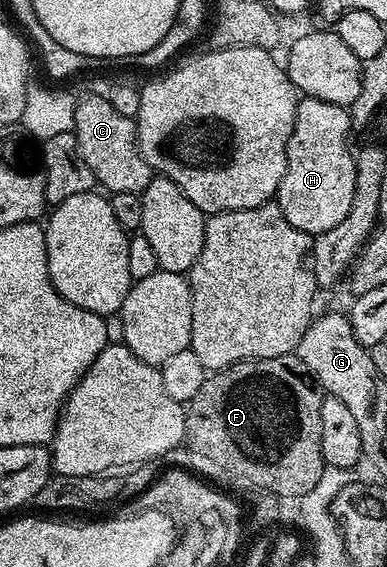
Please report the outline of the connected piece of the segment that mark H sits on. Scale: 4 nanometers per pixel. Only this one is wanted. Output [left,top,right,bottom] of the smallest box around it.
[276,96,356,237]

